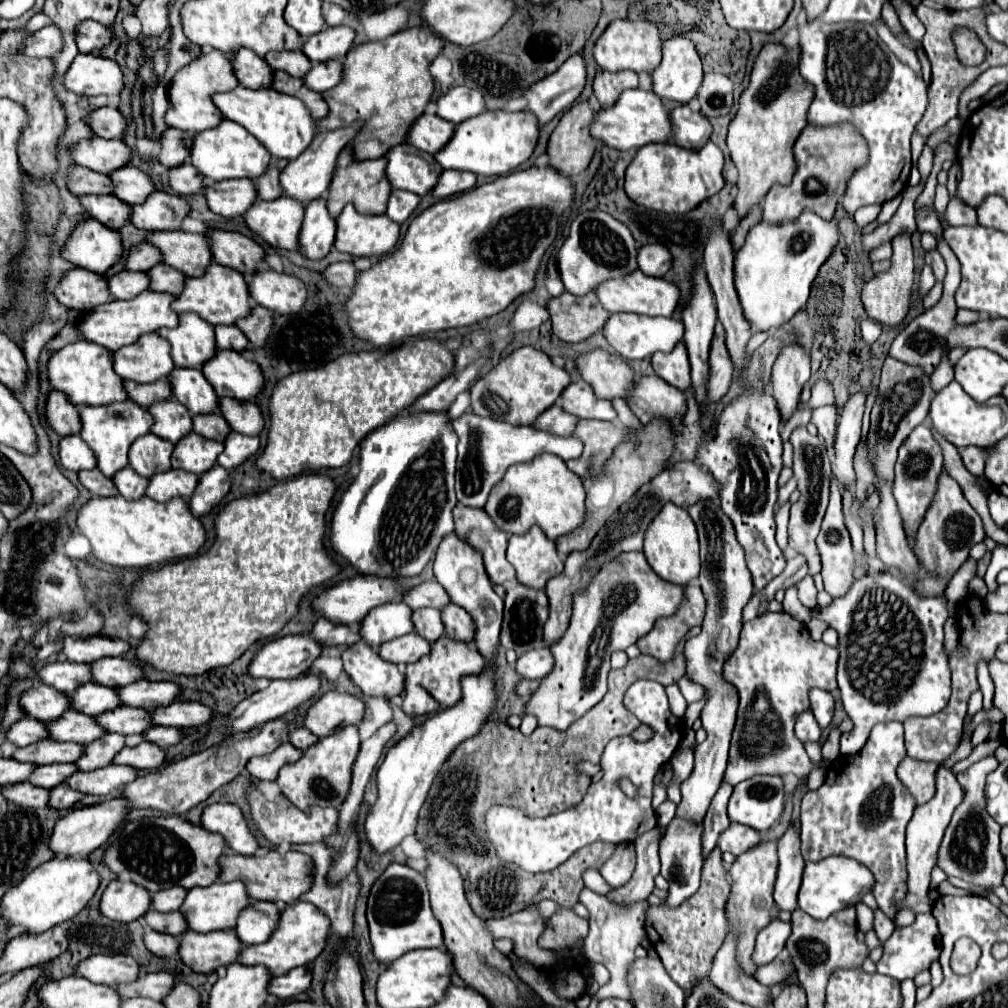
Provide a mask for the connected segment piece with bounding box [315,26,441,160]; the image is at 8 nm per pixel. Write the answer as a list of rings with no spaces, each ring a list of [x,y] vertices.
[[[427,26],[401,30],[379,42],[365,42],[347,52],[343,80],[323,92],[329,114],[315,122],[317,130],[337,130],[361,120],[361,130],[351,140],[355,160],[381,158],[385,152],[405,140],[409,124],[425,110],[433,92],[429,64],[441,52],[441,38]]]

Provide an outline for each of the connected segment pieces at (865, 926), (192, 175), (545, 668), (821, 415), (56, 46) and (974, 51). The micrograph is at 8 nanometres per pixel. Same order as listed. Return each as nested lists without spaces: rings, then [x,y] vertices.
[[[859,902],[857,906],[857,926],[861,932],[867,932],[873,928],[873,910],[869,906],[865,906],[863,902]]]
[[[185,162],[169,170],[169,186],[175,194],[189,196],[189,194],[201,192],[205,182],[201,180],[201,176],[197,176],[197,170],[189,162]]]
[[[537,648],[537,650],[529,650],[525,654],[521,654],[515,662],[515,670],[521,678],[529,678],[529,680],[541,680],[541,676],[545,676],[545,672],[549,672],[549,668],[553,668],[553,656],[549,648]]]
[[[819,406],[819,408],[813,408],[811,422],[817,426],[817,430],[825,438],[827,446],[831,446],[833,444],[833,432],[835,432],[835,426],[837,426],[835,406]]]
[[[45,26],[39,32],[31,34],[25,38],[25,42],[21,44],[21,56],[33,56],[33,58],[53,58],[57,56],[57,52],[61,52],[63,40],[61,40],[61,32],[55,26]]]
[[[965,28],[957,30],[955,36],[953,36],[953,40],[955,40],[955,46],[957,46],[959,60],[963,64],[973,64],[973,56],[985,56],[983,44],[969,30],[965,30]]]

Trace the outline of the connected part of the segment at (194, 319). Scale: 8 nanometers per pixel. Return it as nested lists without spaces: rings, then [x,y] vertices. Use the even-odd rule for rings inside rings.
[[[195,312],[179,314],[177,328],[161,328],[157,334],[171,344],[171,358],[175,366],[199,366],[217,350],[213,340],[213,326],[201,320]]]

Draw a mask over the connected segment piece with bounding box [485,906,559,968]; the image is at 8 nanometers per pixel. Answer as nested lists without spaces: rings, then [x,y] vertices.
[[[533,906],[507,918],[485,920],[485,926],[493,938],[509,938],[513,942],[513,952],[537,968],[552,967],[559,961],[557,955],[550,955],[537,945],[537,938],[543,932],[543,920],[535,914]]]

